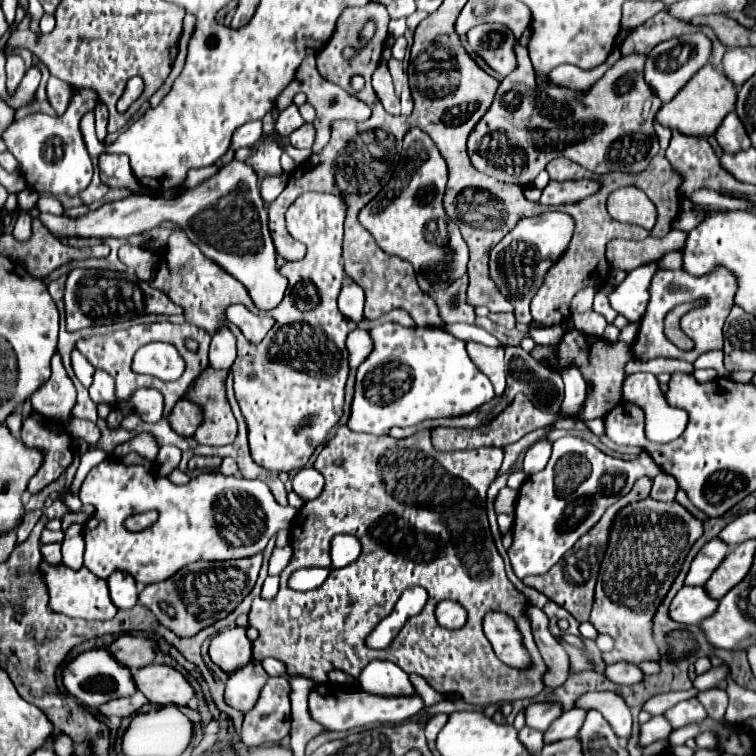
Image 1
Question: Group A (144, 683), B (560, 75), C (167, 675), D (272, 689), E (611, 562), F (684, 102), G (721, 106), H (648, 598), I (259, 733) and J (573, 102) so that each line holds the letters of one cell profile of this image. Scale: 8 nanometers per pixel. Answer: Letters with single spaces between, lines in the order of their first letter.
A C
B
D I
E H
F G
J

